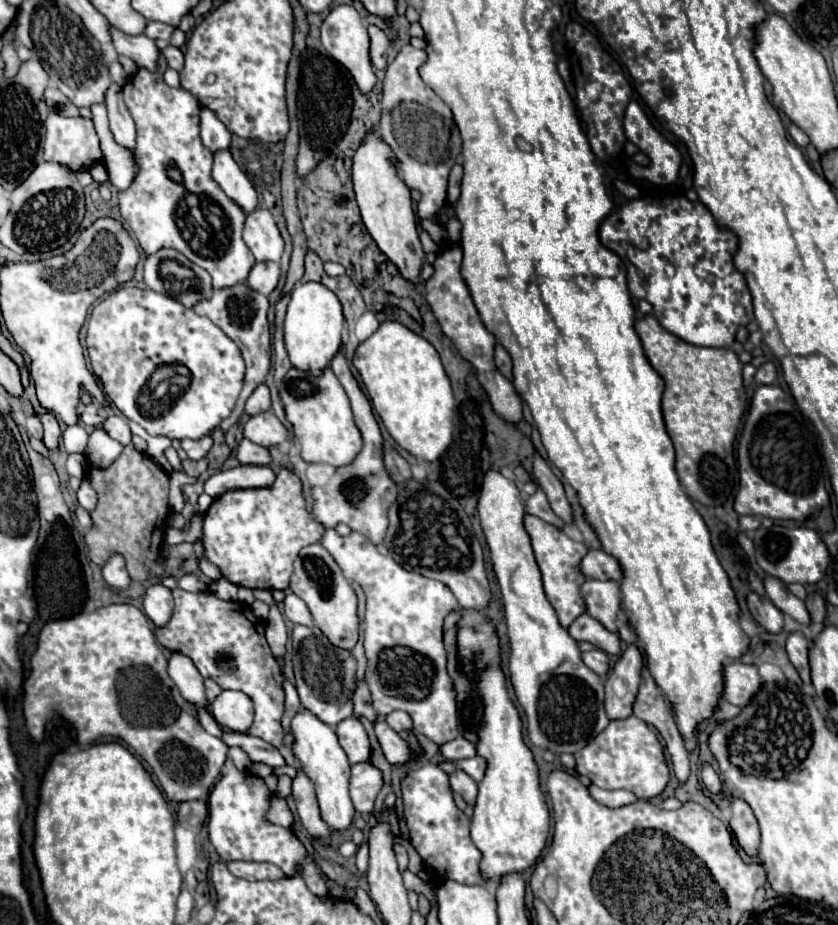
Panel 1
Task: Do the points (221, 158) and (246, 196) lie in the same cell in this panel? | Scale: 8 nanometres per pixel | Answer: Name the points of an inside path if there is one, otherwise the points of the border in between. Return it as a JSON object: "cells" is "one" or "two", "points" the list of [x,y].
{"cells":"one","points":[[242,185]]}

